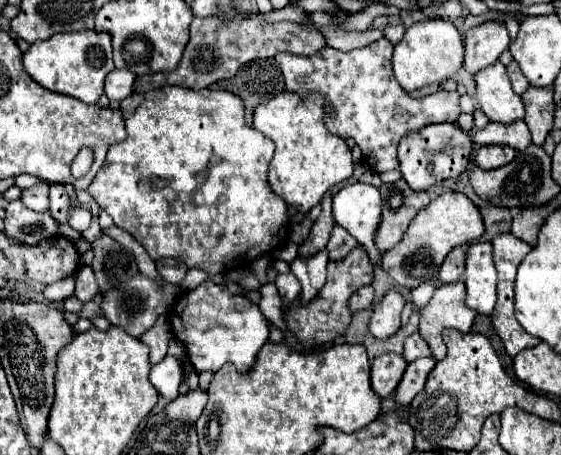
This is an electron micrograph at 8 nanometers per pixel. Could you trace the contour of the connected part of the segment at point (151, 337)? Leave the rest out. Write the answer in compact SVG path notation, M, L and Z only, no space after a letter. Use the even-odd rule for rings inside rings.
M161 315L157 319L155 327L151 327L151 331L145 331L145 335L139 337L151 349L151 355L149 355L151 357L151 365L159 363L167 355L167 343L169 343L171 337L173 337L173 331L171 331L169 315Z

